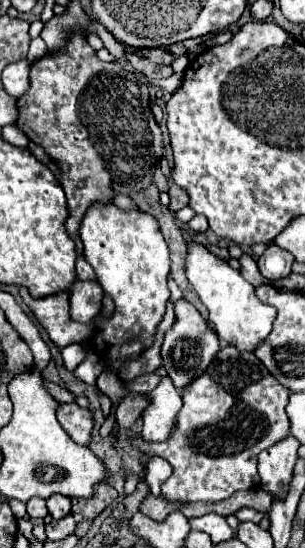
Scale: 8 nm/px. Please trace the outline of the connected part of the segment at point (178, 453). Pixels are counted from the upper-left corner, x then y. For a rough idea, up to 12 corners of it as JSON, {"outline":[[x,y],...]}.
{"outline":[[225,346],[183,388],[161,496],[221,502],[261,484],[289,392]]}

